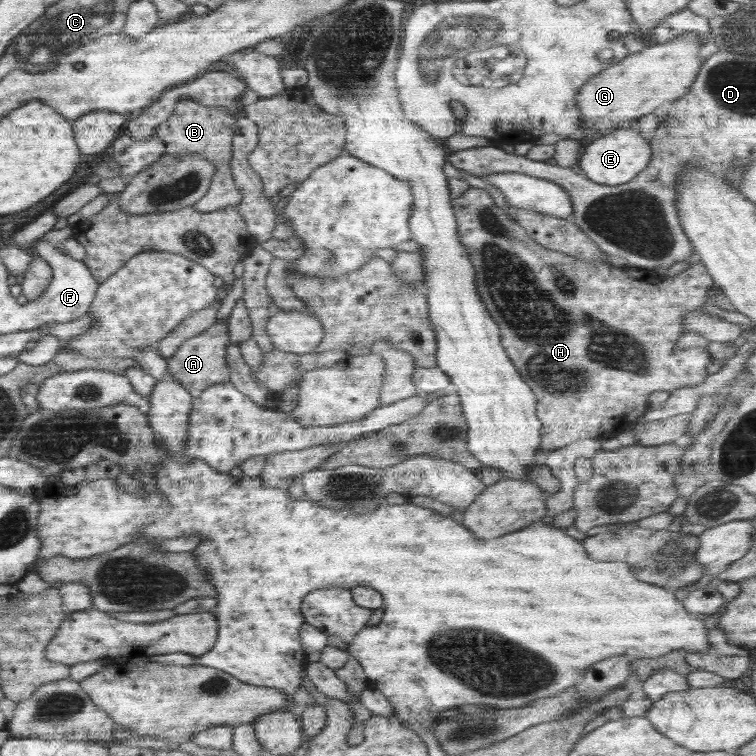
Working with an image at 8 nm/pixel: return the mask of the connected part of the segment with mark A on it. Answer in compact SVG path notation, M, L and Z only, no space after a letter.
M215 323L205 329L197 337L183 342L178 350L167 359L167 373L177 378L193 398L198 398L202 391L212 384L224 383L229 380L230 368L227 365L227 344L230 342L228 323Z

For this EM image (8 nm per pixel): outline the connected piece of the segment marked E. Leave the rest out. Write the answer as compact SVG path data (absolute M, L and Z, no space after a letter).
M634 126L618 128L592 142L580 157L580 162L577 166L578 171L592 182L602 185L616 186L634 180L634 177L650 164L652 149L650 149L648 140L641 137L638 134L639 132L633 129Z

